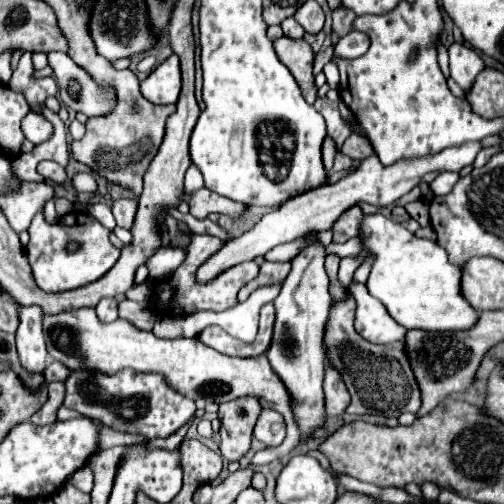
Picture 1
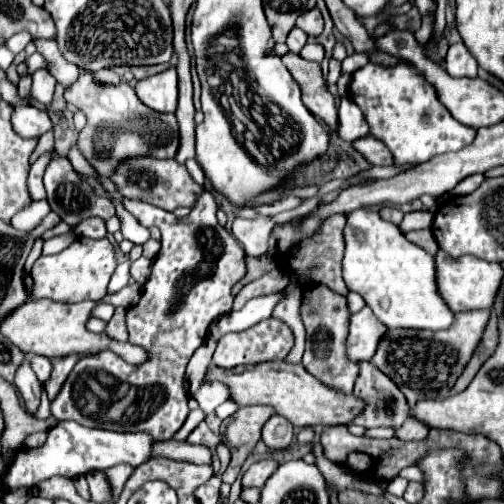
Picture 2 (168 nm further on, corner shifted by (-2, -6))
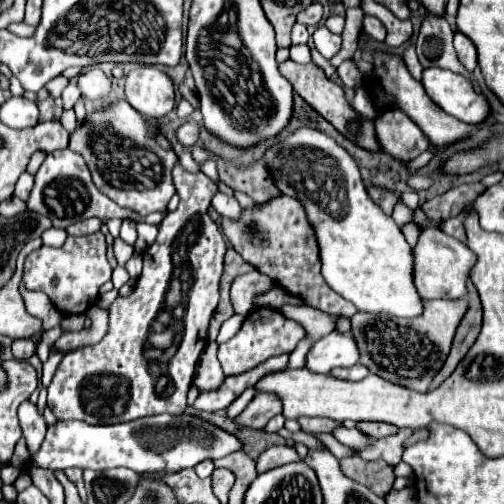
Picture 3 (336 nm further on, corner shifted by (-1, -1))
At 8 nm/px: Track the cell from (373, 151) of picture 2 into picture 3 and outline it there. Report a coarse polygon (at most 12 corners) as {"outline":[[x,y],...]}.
{"outline":[[401,109],[375,119],[383,151],[403,163],[429,147]]}

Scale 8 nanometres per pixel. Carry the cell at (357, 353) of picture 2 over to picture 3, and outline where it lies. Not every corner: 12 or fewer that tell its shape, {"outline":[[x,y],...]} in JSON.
{"outline":[[329,333],[307,353],[311,373],[329,375],[335,367],[359,361],[351,335]]}

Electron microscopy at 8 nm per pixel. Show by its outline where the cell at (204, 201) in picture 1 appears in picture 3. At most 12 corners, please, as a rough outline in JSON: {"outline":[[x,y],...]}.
{"outline":[[125,99],[89,113],[69,149],[141,217],[175,195],[177,155]]}

